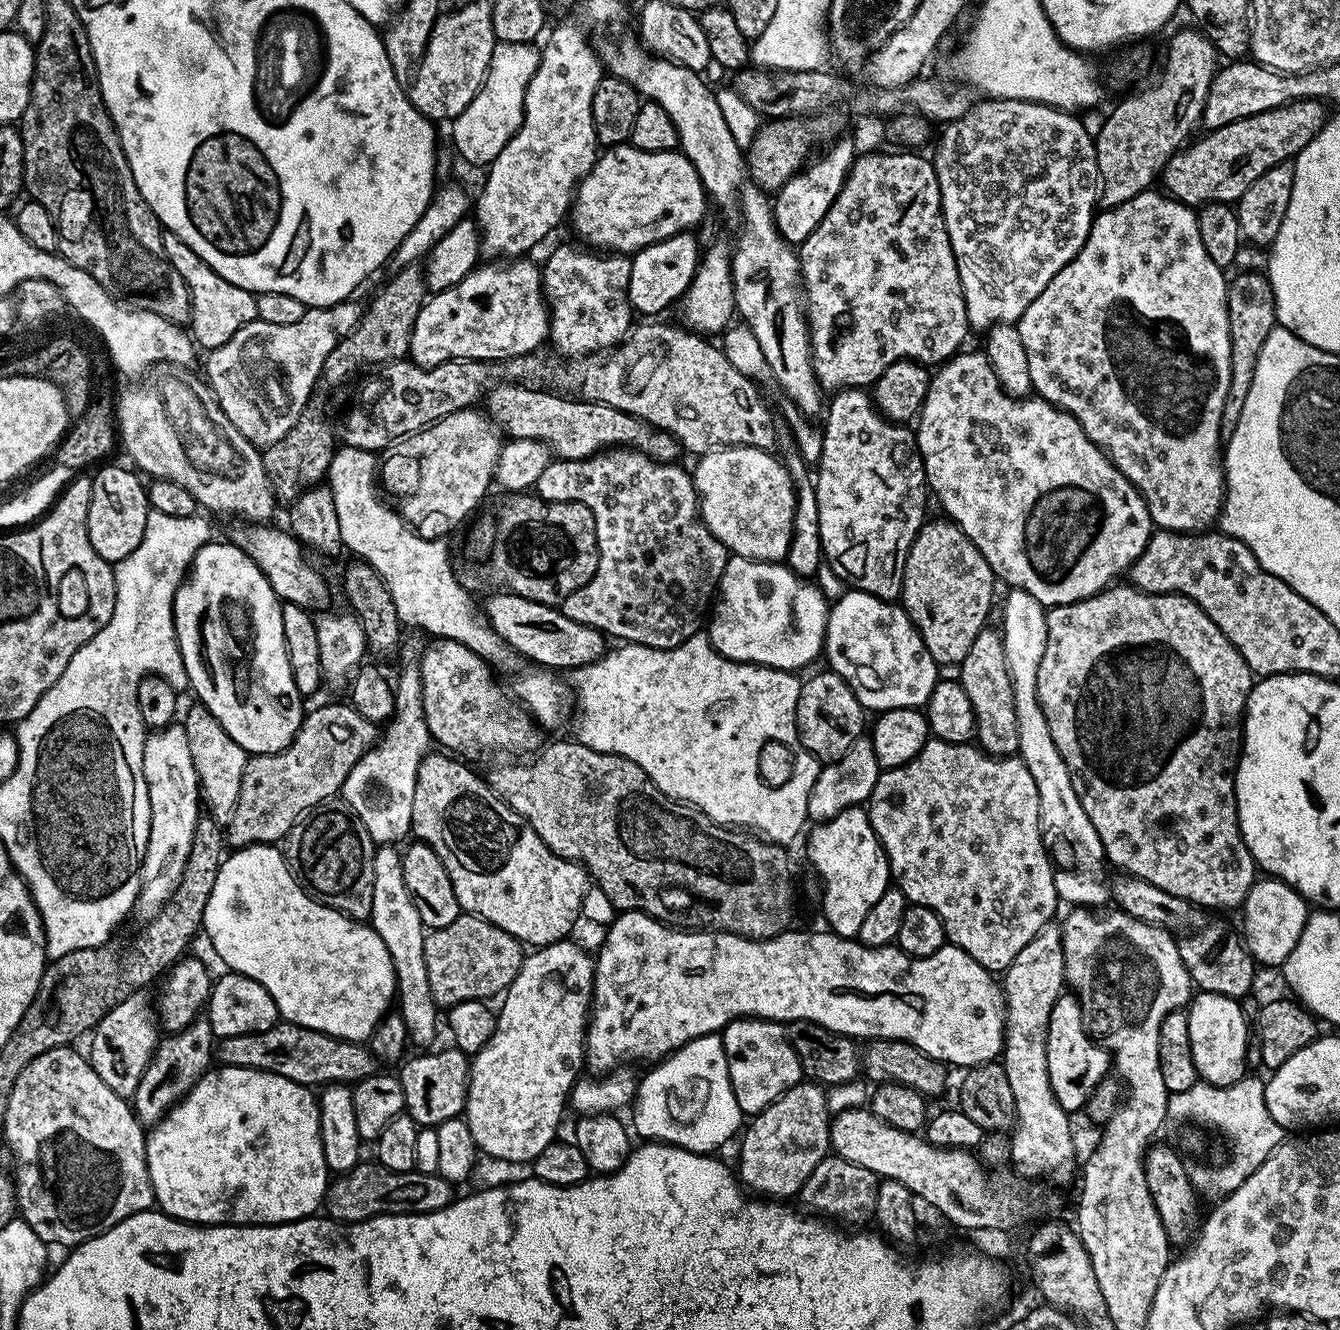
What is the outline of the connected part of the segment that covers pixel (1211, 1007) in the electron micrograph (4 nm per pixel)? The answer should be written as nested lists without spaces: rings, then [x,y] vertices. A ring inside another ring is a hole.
[[[1197,991],[1193,995],[1190,1003],[1187,1005],[1186,1011],[1188,1013],[1188,1021],[1190,1022],[1190,1050],[1194,1054],[1194,1066],[1196,1067],[1197,1077],[1205,1084],[1213,1084],[1219,1088],[1229,1088],[1234,1082],[1244,1079],[1246,1075],[1246,1069],[1244,1069],[1244,1063],[1248,1060],[1248,1040],[1250,1044],[1250,1020],[1244,1017],[1241,1001],[1230,998],[1229,996],[1223,996],[1222,994],[1214,994],[1213,992],[1201,992]]]

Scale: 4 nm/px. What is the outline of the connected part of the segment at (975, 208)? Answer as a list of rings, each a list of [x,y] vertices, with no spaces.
[[[984,98],[973,103],[968,113],[962,118],[952,120],[943,125],[944,133],[936,144],[936,156],[931,157],[933,166],[936,167],[936,177],[940,187],[940,205],[944,215],[944,225],[950,238],[950,246],[956,255],[958,278],[962,282],[962,294],[966,302],[969,329],[987,330],[996,324],[1016,324],[1020,315],[1046,290],[1050,278],[1062,270],[1062,266],[1069,264],[1082,250],[1086,238],[1092,229],[1092,221],[1098,212],[1098,185],[1100,171],[1096,161],[1096,145],[1093,133],[1084,129],[1084,124],[1071,112],[1063,112],[1061,108],[1052,108],[1049,104],[1037,104],[1035,100],[994,100]]]

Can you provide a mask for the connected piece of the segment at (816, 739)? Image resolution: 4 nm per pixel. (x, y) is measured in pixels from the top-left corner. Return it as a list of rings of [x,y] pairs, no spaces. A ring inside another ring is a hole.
[[[823,670],[817,676],[805,679],[800,686],[796,707],[796,729],[800,745],[821,762],[835,762],[854,746],[859,736],[865,735],[864,716],[866,709],[858,702],[854,690],[831,670]]]

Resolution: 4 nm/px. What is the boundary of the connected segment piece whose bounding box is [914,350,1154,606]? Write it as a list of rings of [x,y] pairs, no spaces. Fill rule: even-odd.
[[[961,350],[935,369],[934,375],[928,381],[928,393],[924,405],[920,408],[919,417],[915,421],[914,431],[916,445],[924,463],[924,478],[935,503],[937,500],[944,507],[943,515],[965,532],[966,537],[982,552],[982,557],[990,564],[995,579],[1000,582],[1005,580],[1008,588],[1026,590],[1026,594],[1038,598],[1038,602],[1045,606],[1073,604],[1085,600],[1087,596],[1095,596],[1097,592],[1103,592],[1115,581],[1112,580],[1115,576],[1123,577],[1134,561],[1140,557],[1142,550],[1146,550],[1146,542],[1152,537],[1154,525],[1142,494],[1115,468],[1112,459],[1089,438],[1086,430],[1082,430],[1082,426],[1069,412],[1054,407],[1049,400],[1041,400],[1035,394],[1027,398],[1006,394],[983,351]]]

